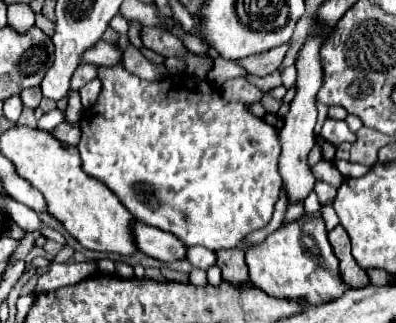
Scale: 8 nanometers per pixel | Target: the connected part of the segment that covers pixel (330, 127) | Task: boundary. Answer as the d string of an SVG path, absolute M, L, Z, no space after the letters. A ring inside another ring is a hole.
M328 118L328 120L324 122L324 126L322 126L320 136L322 136L326 142L334 144L336 148L338 148L342 142L356 142L356 134L350 132L350 128L348 128L348 124L346 124L344 120L330 120L330 118Z

